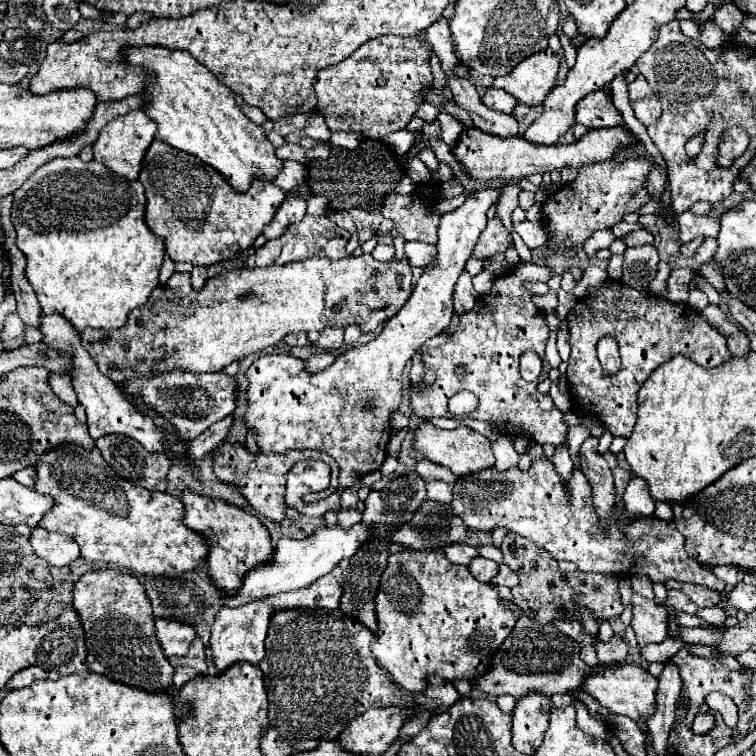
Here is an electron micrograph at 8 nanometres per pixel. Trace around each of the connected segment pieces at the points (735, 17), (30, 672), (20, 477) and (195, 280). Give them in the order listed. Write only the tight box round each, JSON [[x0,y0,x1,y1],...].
[[696,4,744,36],[8,666,46,688],[12,468,38,488],[192,266,210,290]]

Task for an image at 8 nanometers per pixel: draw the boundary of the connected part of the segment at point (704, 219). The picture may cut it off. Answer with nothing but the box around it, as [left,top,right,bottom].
[678,210,718,244]

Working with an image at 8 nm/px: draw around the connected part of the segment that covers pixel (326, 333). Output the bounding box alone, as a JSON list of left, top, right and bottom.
[314,328,344,352]

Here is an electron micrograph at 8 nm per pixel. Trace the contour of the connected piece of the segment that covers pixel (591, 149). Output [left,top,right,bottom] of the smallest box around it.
[452,126,640,192]

